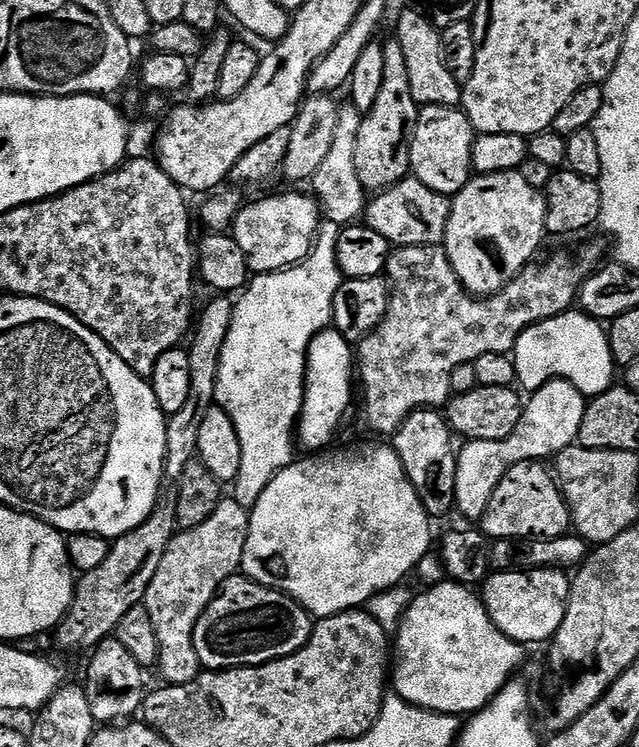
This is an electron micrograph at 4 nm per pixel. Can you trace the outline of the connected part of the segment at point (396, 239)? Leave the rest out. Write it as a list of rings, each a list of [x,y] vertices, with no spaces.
[[[405,178],[394,186],[377,192],[367,201],[366,223],[369,228],[378,230],[389,245],[409,248],[410,246],[443,245],[446,222],[452,209],[449,197],[422,186],[414,178]]]

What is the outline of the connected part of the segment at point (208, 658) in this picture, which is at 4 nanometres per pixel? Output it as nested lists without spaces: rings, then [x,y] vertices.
[[[237,574],[222,585],[213,596],[210,606],[206,606],[202,618],[198,618],[194,626],[194,650],[200,659],[201,669],[210,672],[224,672],[227,668],[258,668],[302,650],[302,646],[306,646],[312,637],[313,627],[312,613],[307,612],[294,598],[276,588],[262,586],[243,574]]]

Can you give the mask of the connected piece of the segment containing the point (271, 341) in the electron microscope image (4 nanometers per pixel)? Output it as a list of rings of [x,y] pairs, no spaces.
[[[329,222],[321,223],[320,231],[313,243],[312,253],[300,264],[295,264],[292,268],[283,268],[280,272],[266,272],[256,274],[251,277],[250,283],[239,293],[232,310],[232,321],[230,322],[230,334],[226,334],[226,342],[222,346],[222,358],[218,366],[218,382],[216,383],[215,403],[226,414],[230,414],[230,422],[234,422],[234,430],[238,430],[238,442],[242,442],[242,466],[238,470],[238,478],[234,481],[234,498],[243,508],[251,509],[262,498],[262,490],[270,486],[270,482],[281,470],[293,463],[292,444],[294,448],[294,433],[300,418],[302,402],[304,401],[304,374],[308,371],[308,347],[312,339],[319,332],[323,332],[332,322],[332,307],[334,306],[334,294],[338,294],[338,286],[342,279],[338,258],[336,257],[336,247],[340,237],[341,225]]]

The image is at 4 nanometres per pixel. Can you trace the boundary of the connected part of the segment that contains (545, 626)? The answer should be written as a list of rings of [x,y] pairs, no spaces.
[[[553,567],[493,571],[482,585],[482,599],[494,626],[498,626],[502,634],[518,644],[531,646],[543,640],[551,641],[555,637],[556,631],[562,626],[562,618],[566,618],[569,587],[569,577]]]

